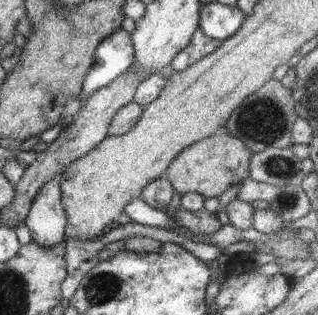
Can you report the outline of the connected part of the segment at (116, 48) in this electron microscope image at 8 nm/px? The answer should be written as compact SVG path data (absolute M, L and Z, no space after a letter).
M122 29L110 34L96 48L94 62L84 79L82 96L87 100L98 88L110 84L130 69L133 62L134 47L130 33Z

